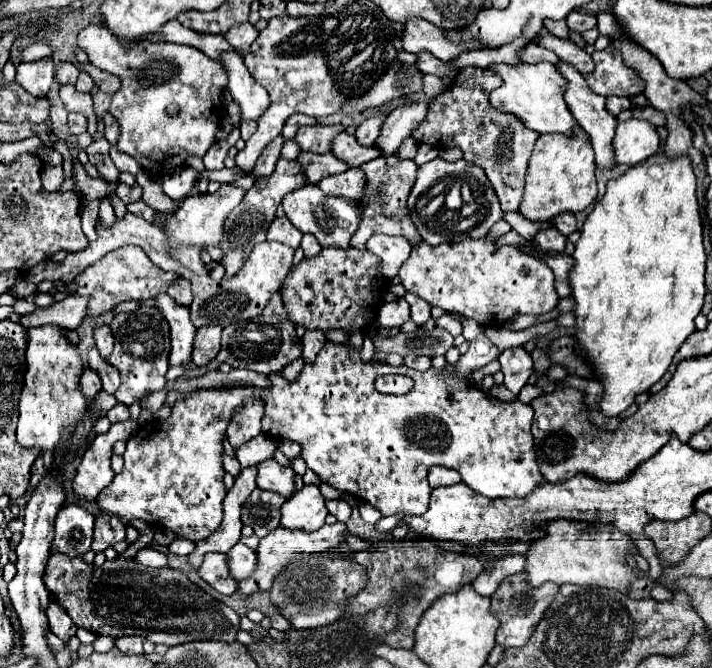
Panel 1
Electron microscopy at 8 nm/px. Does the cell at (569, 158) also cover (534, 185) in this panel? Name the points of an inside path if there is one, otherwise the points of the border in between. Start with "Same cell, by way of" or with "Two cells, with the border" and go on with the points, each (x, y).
Same cell, by way of (536, 189)

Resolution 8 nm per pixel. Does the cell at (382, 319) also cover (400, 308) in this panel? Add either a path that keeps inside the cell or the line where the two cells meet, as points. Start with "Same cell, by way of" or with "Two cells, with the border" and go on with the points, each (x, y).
Same cell, by way of (394, 320)

